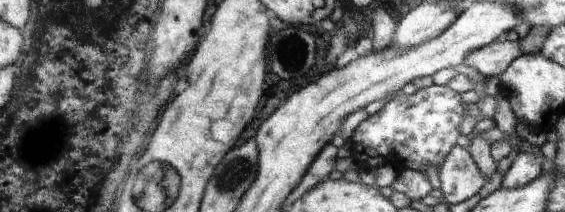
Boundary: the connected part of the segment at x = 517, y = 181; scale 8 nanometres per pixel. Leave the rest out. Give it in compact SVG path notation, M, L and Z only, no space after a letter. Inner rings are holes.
M519 152L513 160L512 167L502 180L502 187L516 189L527 187L543 172L542 158L532 152Z

